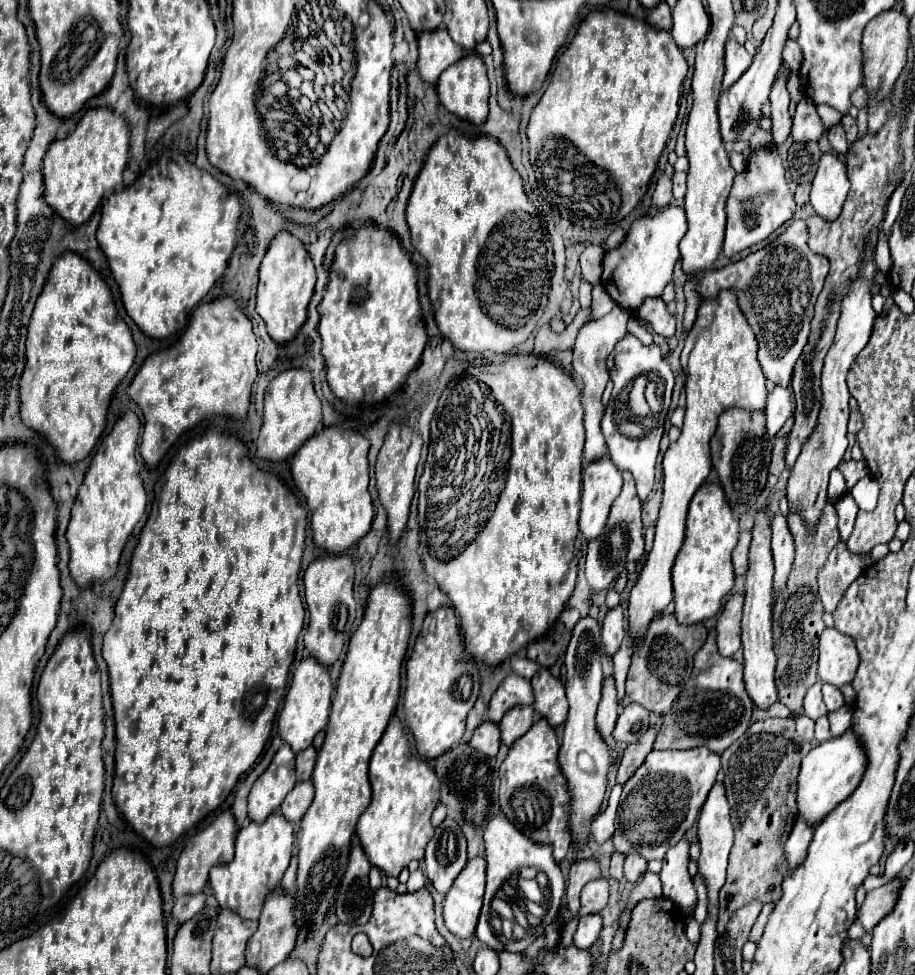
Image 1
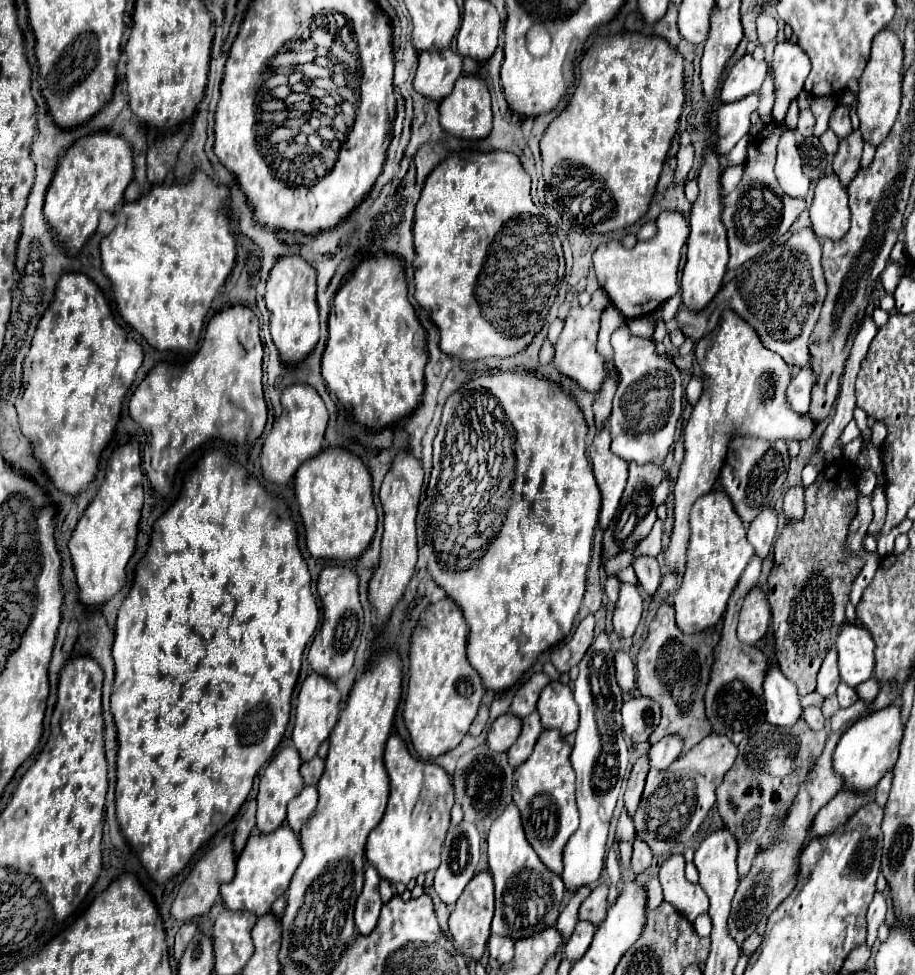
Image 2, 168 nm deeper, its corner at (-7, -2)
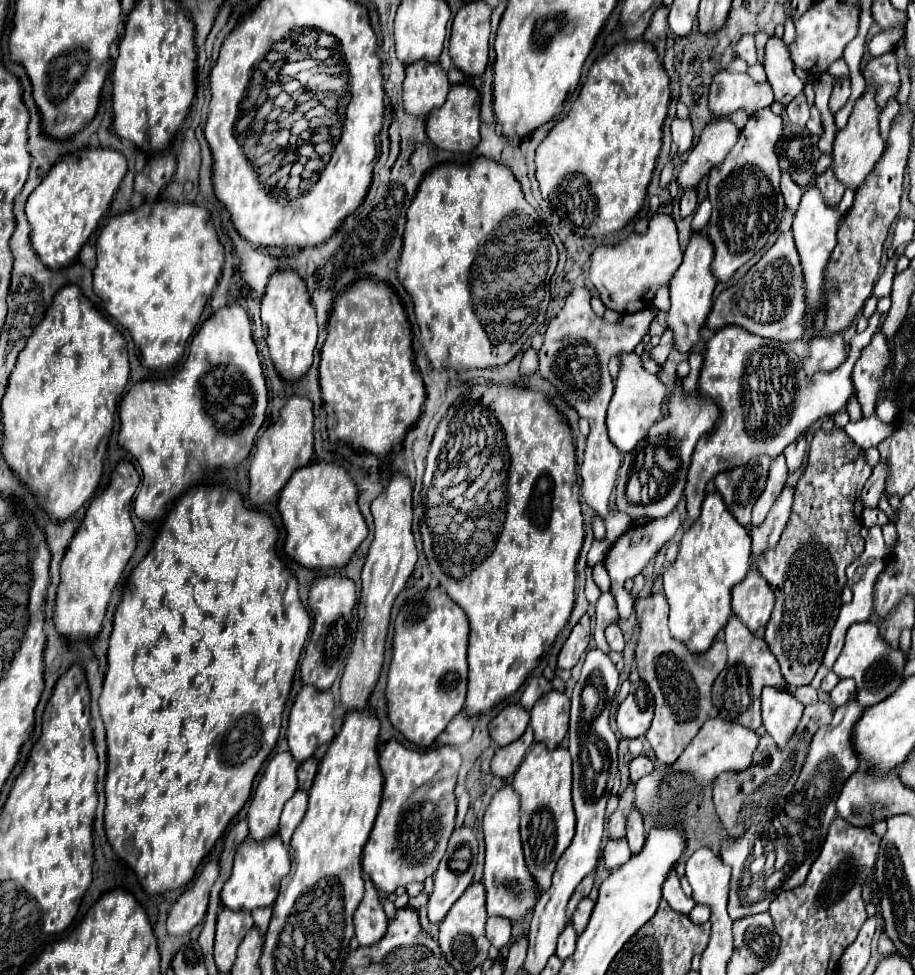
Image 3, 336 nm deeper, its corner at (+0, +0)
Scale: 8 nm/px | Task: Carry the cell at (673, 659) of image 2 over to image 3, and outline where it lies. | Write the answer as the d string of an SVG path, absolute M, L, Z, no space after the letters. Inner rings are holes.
M650 595L636 601L636 615L640 623L636 663L640 679L654 691L654 719L646 733L646 739L654 755L664 763L674 763L688 743L696 737L700 727L714 715L718 715L712 705L712 685L720 671L726 667L728 655L726 645L716 641L706 653L690 653L684 643L676 641L668 633L668 603L664 595Z

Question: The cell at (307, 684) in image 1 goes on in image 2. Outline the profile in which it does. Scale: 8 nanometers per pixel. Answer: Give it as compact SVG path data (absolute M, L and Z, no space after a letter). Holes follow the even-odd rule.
M315 671L307 675L307 679L301 685L301 691L297 695L297 707L295 707L295 723L293 723L293 743L301 755L303 761L309 761L317 755L317 747L321 741L325 741L331 733L331 729L337 723L339 717L339 703L341 703L341 693L335 687L335 683Z

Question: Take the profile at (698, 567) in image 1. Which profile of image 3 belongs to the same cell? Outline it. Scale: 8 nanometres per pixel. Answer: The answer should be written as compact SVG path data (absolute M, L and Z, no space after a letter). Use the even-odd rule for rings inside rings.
M708 493L702 503L700 517L690 525L690 529L684 533L680 551L676 561L664 571L664 595L670 605L670 635L678 641L682 641L690 651L704 653L714 643L718 631L728 623L732 615L730 605L730 589L734 583L742 581L750 571L750 533L746 527L742 527L730 511L726 511L726 505L722 503L722 497L718 493Z

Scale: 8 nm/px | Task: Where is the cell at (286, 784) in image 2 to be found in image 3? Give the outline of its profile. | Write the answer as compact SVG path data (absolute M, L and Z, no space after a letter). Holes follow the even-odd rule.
M288 751L286 753L276 753L268 761L268 765L264 769L264 775L258 781L258 787L256 787L256 793L252 797L252 803L248 807L248 827L250 827L250 837L254 841L262 841L262 839L268 839L268 837L276 835L282 807L294 795L294 791L298 787L296 769L298 769L298 763L294 761L294 757Z

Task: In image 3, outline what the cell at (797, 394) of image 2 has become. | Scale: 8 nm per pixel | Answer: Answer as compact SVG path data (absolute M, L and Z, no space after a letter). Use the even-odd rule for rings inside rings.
M844 331L834 333L830 337L818 337L810 341L810 357L804 359L806 371L810 375L814 371L832 371L840 367L846 359L846 343L844 343Z

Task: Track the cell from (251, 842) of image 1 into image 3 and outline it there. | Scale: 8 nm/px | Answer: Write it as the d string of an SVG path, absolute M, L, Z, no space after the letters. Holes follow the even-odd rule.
M278 835L266 839L266 841L254 841L254 839L246 839L236 855L234 855L234 869L230 879L226 881L224 889L222 889L222 903L224 907L232 909L232 911L252 911L256 907L270 907L274 905L276 897L278 897L278 889L280 889L280 881L288 875L290 871L290 857L288 851L282 843L282 839L278 839Z

